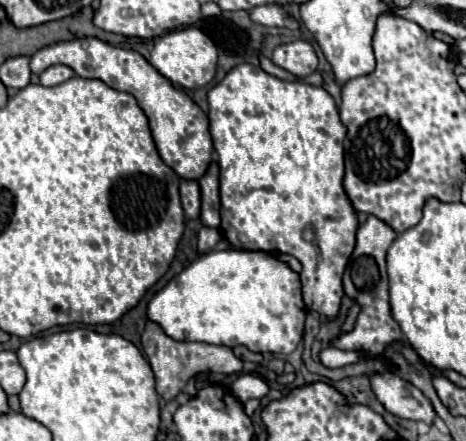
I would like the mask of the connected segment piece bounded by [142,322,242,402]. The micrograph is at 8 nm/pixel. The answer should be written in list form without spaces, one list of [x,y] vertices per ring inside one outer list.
[[[148,322],[146,330],[142,334],[142,350],[154,370],[156,376],[156,392],[166,400],[174,400],[176,394],[188,384],[190,378],[196,378],[198,374],[236,374],[242,370],[242,360],[238,360],[230,348],[224,346],[212,346],[212,344],[196,344],[196,342],[176,342],[168,340],[164,332],[160,332],[158,324]]]

